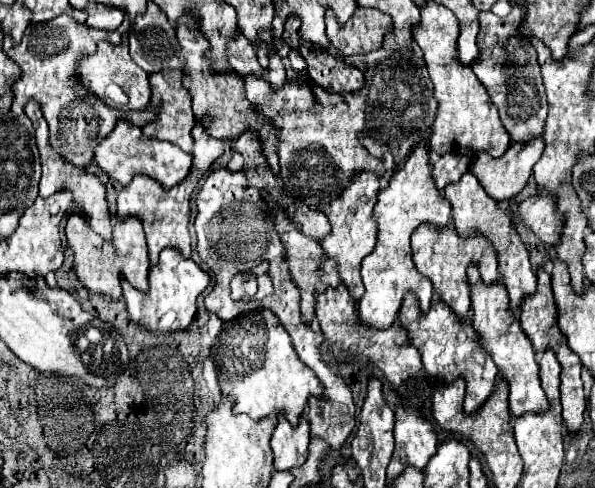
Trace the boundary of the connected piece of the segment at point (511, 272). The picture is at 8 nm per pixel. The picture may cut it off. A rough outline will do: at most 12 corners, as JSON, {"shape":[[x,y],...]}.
{"shape":[[469,171],[445,187],[461,235],[497,249],[511,311],[535,291],[529,253],[513,223]]}

